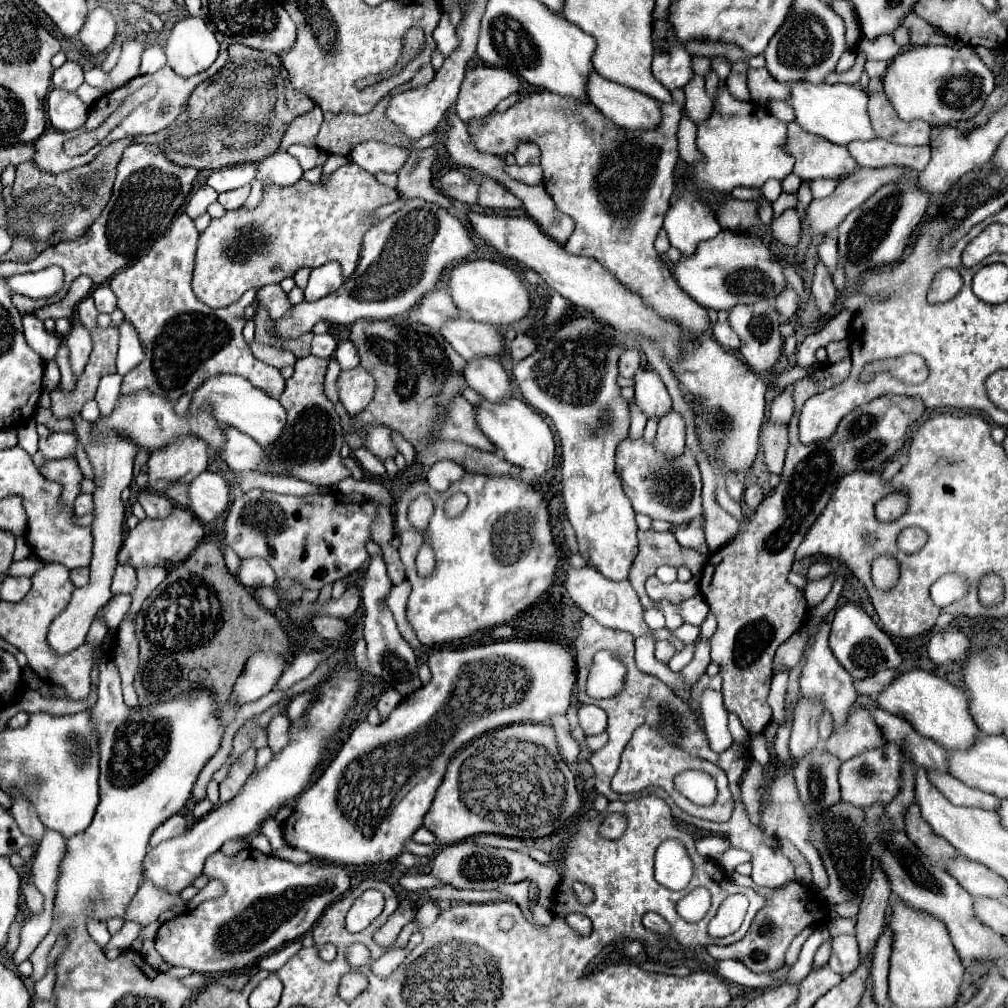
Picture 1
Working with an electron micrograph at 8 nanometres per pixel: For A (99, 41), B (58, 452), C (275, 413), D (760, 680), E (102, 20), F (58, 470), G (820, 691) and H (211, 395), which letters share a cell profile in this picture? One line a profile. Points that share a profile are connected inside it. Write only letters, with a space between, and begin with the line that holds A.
A E
B
C H
D
F
G

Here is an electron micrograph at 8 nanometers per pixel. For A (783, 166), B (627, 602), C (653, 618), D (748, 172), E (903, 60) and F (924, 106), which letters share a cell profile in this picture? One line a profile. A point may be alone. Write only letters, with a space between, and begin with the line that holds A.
A D
B
C
E F

